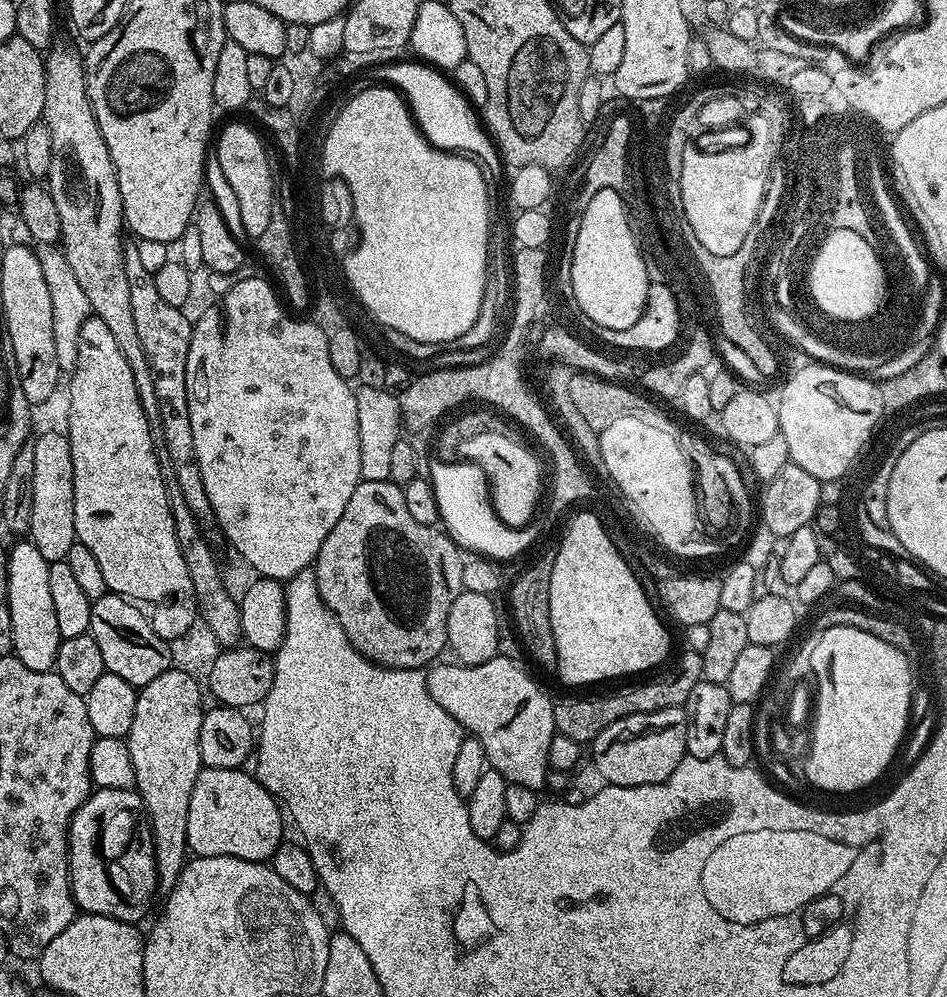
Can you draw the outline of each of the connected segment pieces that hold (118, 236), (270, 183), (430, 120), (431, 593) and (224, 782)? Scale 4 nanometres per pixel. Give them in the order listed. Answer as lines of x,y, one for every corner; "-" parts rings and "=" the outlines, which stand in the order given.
53,43
44,56
44,115
42,117
42,123
50,130
50,143
54,145
54,158
50,158
46,187
54,198
54,206
58,206
58,218
62,218
60,244
66,262
70,262
70,270
74,270
74,278
78,278
86,298
90,298
92,315
106,322
110,334
114,334
114,342
118,342
118,350
122,350
122,355
126,357
126,363
130,366
130,374
134,374
134,386
138,390
142,410
146,414
152,431
156,460
160,463
160,473
168,491
168,501
174,518
174,535
178,537
178,550
182,550
186,570
190,570
190,582
194,582
199,617
204,624
210,626
210,630
214,630
214,636
218,638
221,649
227,650
237,647
242,640
240,605
237,597
231,596
226,590
221,561
216,561
216,556
212,553
207,538
204,537
207,535
194,518
190,506
186,506
186,498
182,496
178,478
174,478
174,466
170,462
166,438
162,434
162,414
158,414
158,397
154,395
154,378
150,374
150,362
146,362
146,350
142,350
142,338
138,338
138,326
134,323
134,310
130,306
130,282
126,278
126,266
124,265
126,225
122,210
122,194
118,190
116,181
116,167
110,158
110,150
102,138
102,130
98,130
96,115
88,97
88,79
84,77
85,57
81,53
79,56
70,45
60,43
=
228,124
218,136
219,132
214,140
214,154
222,165
222,174
226,174
226,182
230,182
230,186
234,186
234,194
238,194
244,236
258,237
270,223
271,206
276,200
274,171
268,165
268,152
259,134
248,124
=
420,62
415,63
389,63
387,66
367,69
362,76
365,80
362,90
364,92
392,92
392,96
400,100
400,108
404,108
404,116
408,116
408,124
412,124
412,132
416,132
416,136
424,140
424,148
428,148
428,152
436,152
436,154
440,152
445,158
454,158
458,150
470,148
482,154
490,162
492,170
502,170
501,157
489,133
482,127
477,113
464,99
460,89
447,75
441,74
437,69
=
361,479
360,485
354,490
354,494
350,494
350,502
346,502
346,510
342,510
342,518
338,518
334,530
330,530
330,534
326,534
326,542
322,542
322,550
318,550
314,561
314,571
316,573
318,594
322,598
324,605
335,614
342,626
342,630
350,638
352,645
366,659
373,660
375,664
383,664
385,668
419,668
424,670
433,662
441,659
440,651
445,651
448,643
450,606
454,606
454,598
458,598
458,594
464,591
462,586
462,566
464,561
465,557
462,555
460,545
448,535
447,531
441,530
439,527
422,526
422,522
417,522
410,515
410,509
406,506
404,489
401,485
393,484
389,479
=
201,767
194,782
194,790
190,794
190,814
186,818
188,851
193,857
233,856
250,862
268,862
285,839
286,816
281,805
251,771
244,771
240,768

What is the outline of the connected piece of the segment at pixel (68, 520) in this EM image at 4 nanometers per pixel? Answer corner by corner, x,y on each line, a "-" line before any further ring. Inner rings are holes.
63,431
44,432
34,440
30,539
34,546
38,546
38,554
42,554
49,564
67,560
70,546
78,542
74,526
74,466
70,442

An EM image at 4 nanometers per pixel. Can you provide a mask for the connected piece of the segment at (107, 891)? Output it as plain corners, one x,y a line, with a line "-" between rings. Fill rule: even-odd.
96,788
88,801
72,816
72,824
68,827
68,877
72,879
72,897
76,900
77,909
81,913
93,916
109,916
127,924
139,925
140,919
148,912
152,904
152,895
157,895
158,881
156,878
156,851
152,841
152,826
144,811
144,799
132,788

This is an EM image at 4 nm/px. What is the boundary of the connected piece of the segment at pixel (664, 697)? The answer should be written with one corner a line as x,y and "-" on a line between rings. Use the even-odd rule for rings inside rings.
684,650
677,658
676,664
671,664
663,669
665,672
661,676
656,676
653,680
644,680
641,684
628,682
625,683
628,684
625,688
620,688
617,692
608,692
605,696
564,696
561,700
557,699
552,705
557,733
572,738
581,746
588,746
598,738
598,734
602,734
602,730
606,730
606,726
630,714
650,714
654,710
687,705
690,690
694,690
694,686
698,686
698,682
704,679
702,655
699,652

